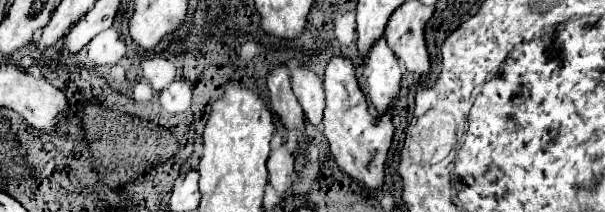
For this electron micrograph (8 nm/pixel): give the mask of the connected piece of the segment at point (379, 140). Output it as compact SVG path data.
M334 57L324 75L324 91L326 91L326 109L324 109L324 135L330 143L330 151L338 163L338 167L348 173L352 179L362 183L368 189L380 189L386 181L386 163L388 149L392 143L394 127L392 115L370 115L364 93L358 87L354 77L354 67L350 59Z

